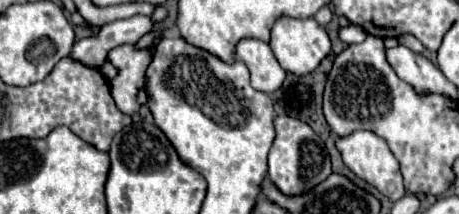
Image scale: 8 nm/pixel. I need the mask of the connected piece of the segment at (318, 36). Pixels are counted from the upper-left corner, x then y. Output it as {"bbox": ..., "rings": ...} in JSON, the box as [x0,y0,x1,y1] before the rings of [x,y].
{"bbox":[271,17,331,75],"rings":[[[281,17],[271,31],[271,49],[281,63],[281,67],[295,75],[307,75],[317,69],[317,65],[329,55],[331,41],[327,31],[313,19],[293,19],[293,17]]]}

